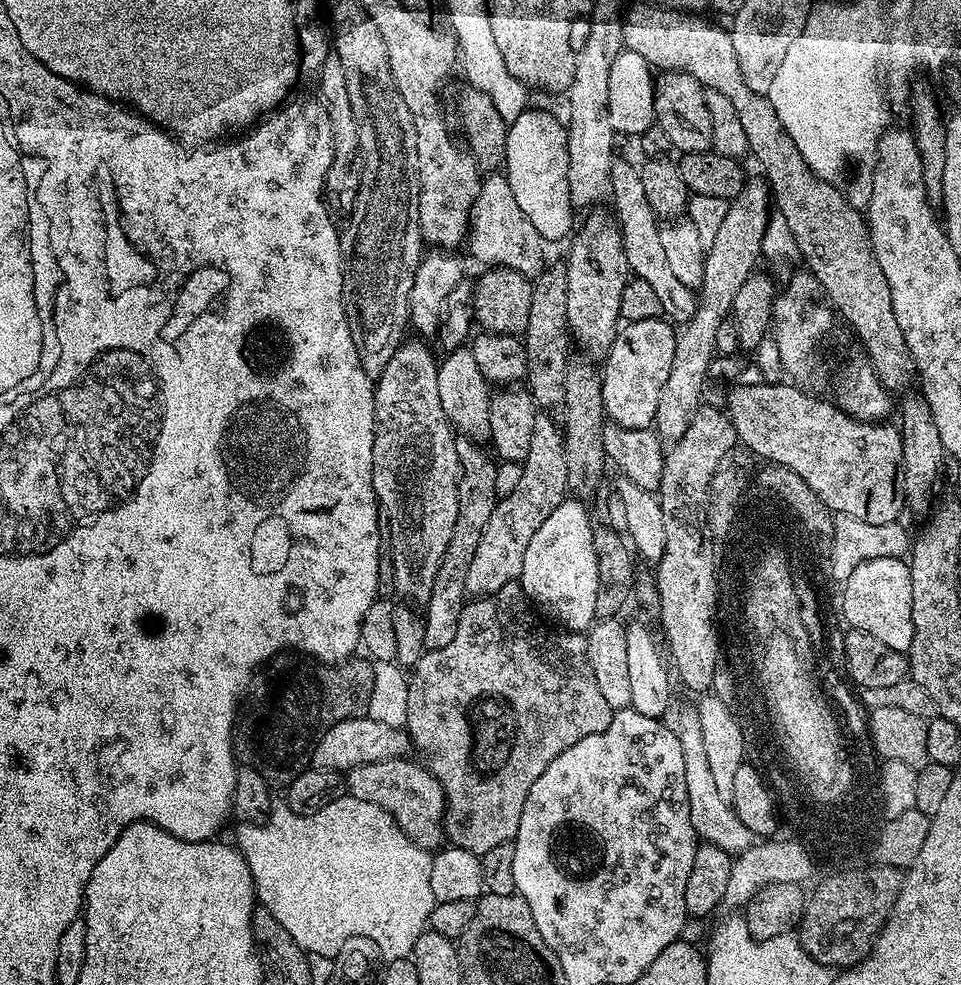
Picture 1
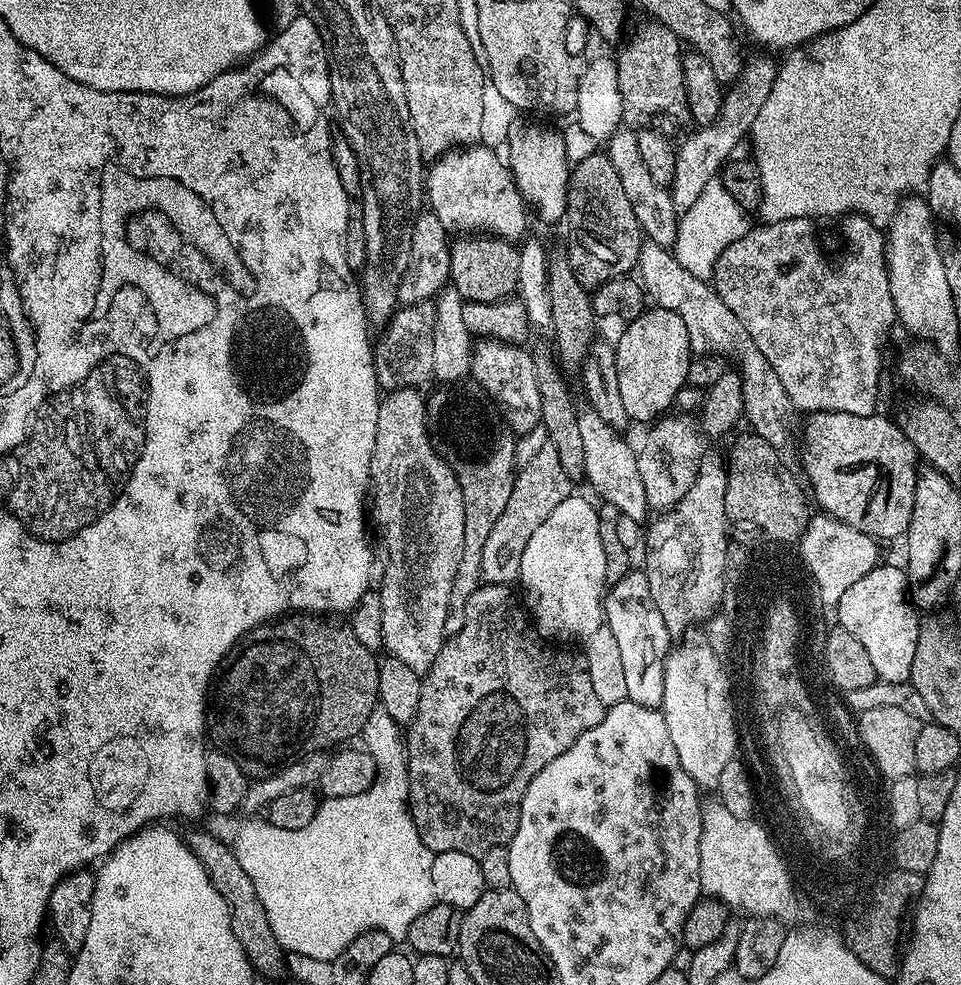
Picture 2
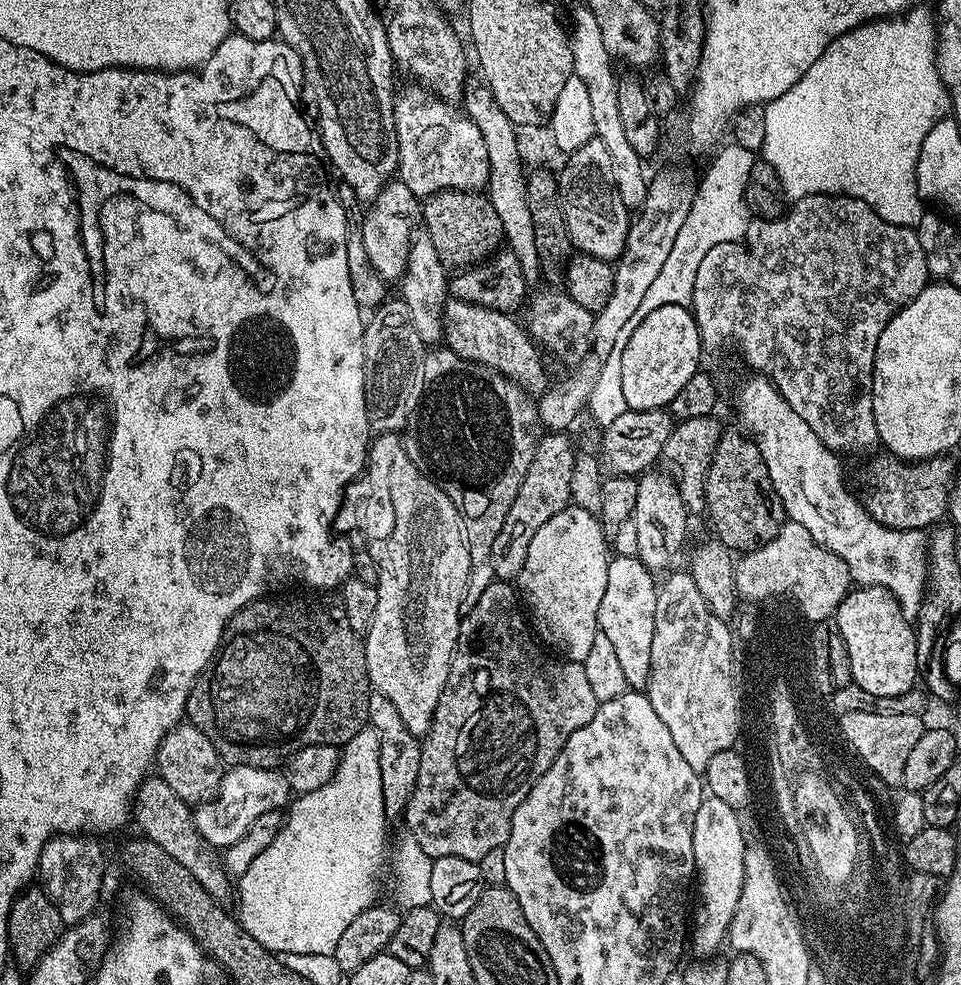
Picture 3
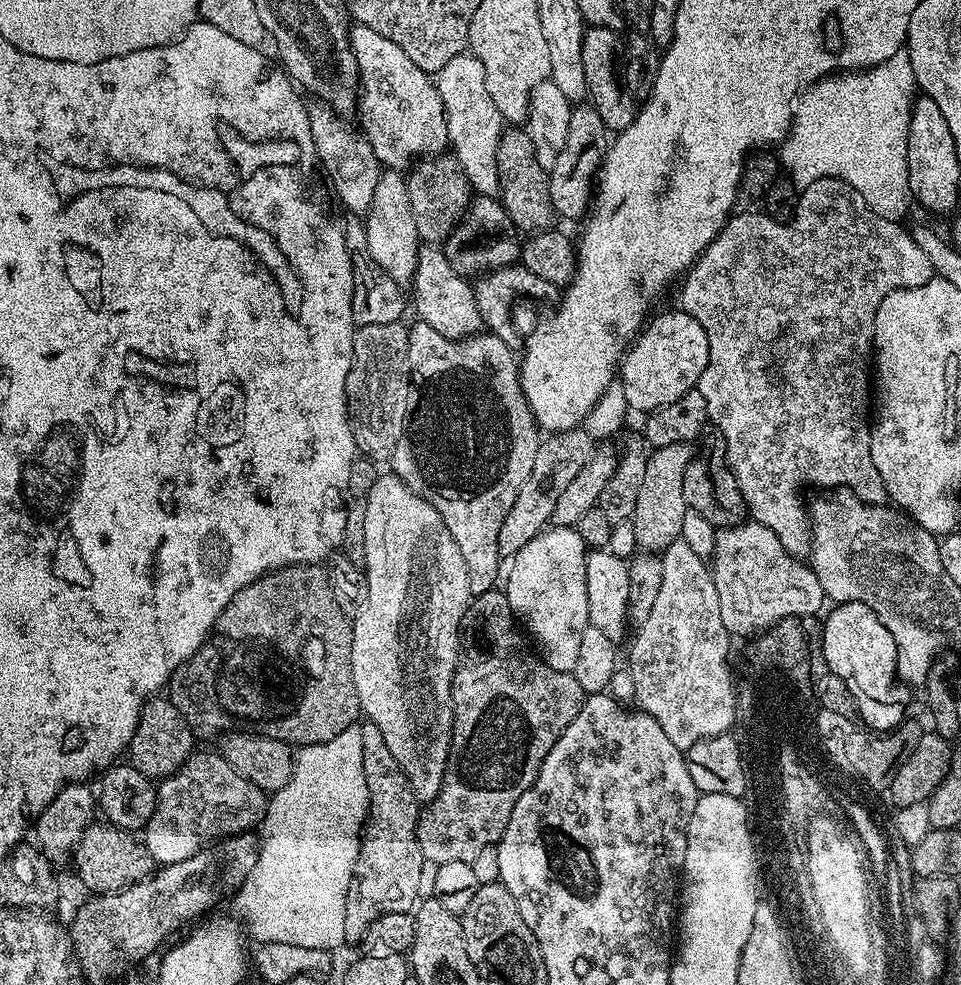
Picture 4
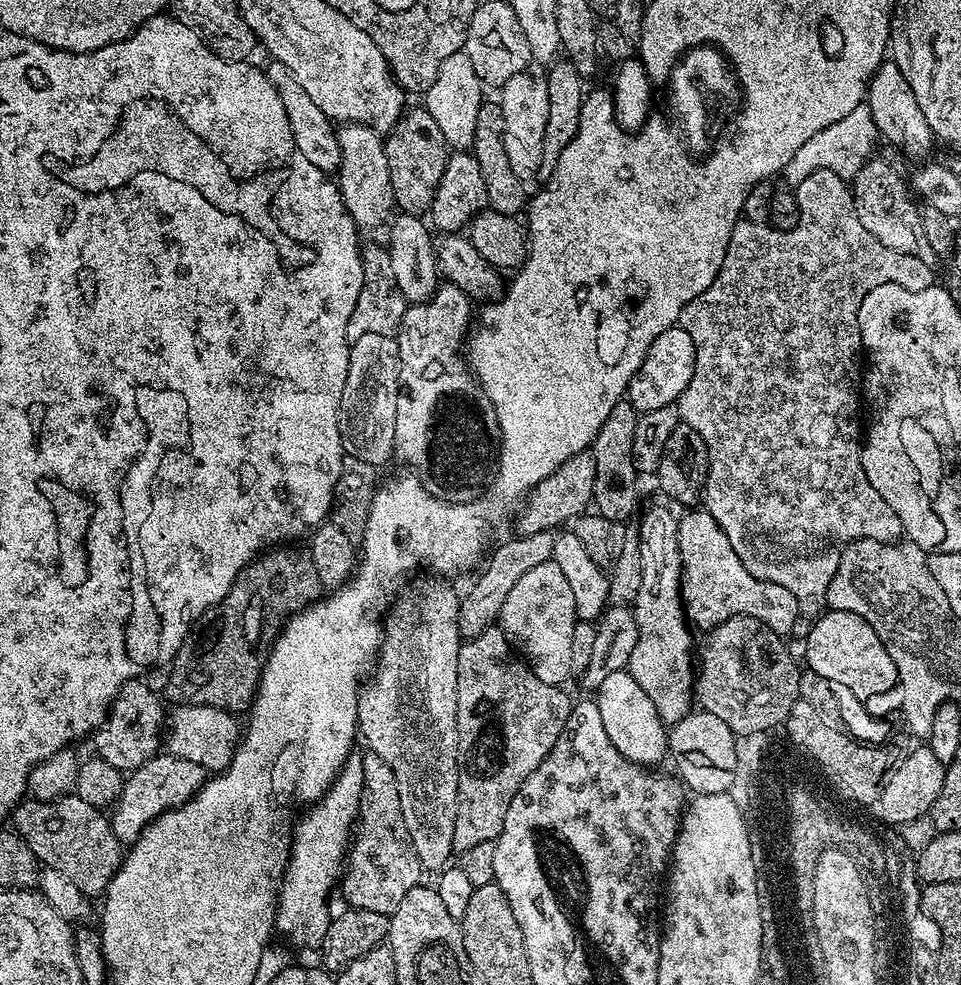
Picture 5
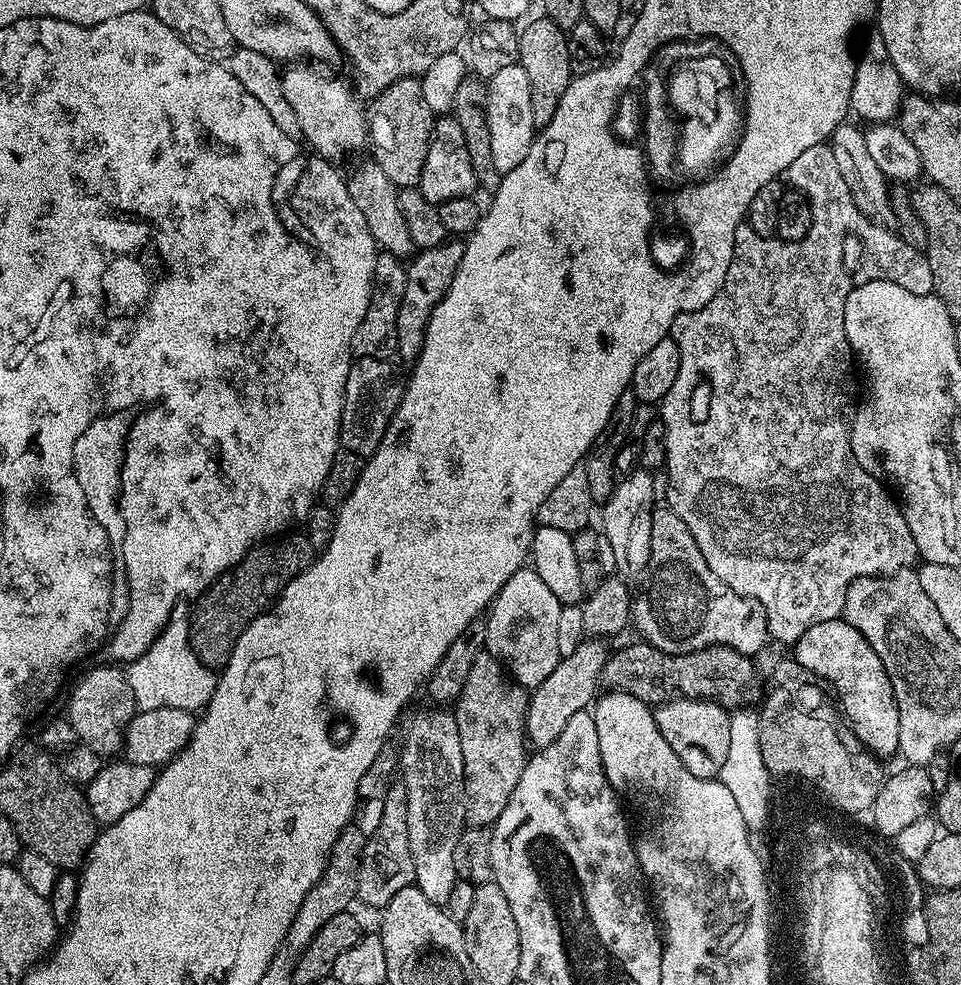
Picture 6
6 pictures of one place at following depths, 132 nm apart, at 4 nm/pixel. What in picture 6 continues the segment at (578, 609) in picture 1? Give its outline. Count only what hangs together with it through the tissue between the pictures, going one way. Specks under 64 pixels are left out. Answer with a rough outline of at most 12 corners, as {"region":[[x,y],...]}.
{"region":[[525,566],[486,613],[487,655],[546,681],[562,605]]}

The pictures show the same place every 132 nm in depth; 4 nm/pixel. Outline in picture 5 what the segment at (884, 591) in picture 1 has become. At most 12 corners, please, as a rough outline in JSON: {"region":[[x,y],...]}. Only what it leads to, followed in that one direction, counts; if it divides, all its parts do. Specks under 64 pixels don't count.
{"region":[[846,610],[811,621],[806,667],[860,700],[897,687],[874,626]]}

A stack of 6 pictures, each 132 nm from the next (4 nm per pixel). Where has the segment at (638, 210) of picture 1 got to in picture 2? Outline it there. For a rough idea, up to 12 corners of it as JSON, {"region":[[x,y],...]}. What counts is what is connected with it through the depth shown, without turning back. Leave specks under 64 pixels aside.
{"region":[[641,243],[652,304],[682,318],[696,356],[736,363],[747,427],[784,450],[792,399],[708,280]]}

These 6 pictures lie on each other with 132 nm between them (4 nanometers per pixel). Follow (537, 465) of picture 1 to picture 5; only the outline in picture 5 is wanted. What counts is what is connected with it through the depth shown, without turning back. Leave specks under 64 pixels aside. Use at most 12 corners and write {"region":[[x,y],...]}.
{"region":[[590,450],[562,462],[515,517],[526,536],[560,530],[593,503]]}

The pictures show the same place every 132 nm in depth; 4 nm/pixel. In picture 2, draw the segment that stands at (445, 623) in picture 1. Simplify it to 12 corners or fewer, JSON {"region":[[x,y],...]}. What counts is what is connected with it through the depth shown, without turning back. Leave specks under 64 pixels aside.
{"region":[[475,382],[426,400],[466,534],[445,637],[482,583],[482,546],[516,481],[517,437]]}

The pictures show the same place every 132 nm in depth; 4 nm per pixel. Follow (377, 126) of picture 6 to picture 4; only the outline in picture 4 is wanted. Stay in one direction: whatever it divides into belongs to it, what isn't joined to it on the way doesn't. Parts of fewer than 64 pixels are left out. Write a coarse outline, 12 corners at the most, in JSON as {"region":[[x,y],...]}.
{"region":[[451,154],[407,173],[421,241],[443,245],[474,195]]}

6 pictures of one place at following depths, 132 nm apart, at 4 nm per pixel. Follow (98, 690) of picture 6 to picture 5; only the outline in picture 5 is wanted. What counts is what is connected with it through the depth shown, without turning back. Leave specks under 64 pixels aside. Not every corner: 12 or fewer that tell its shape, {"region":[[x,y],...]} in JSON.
{"region":[[137,678],[112,699],[95,755],[121,770],[162,748],[165,701]]}

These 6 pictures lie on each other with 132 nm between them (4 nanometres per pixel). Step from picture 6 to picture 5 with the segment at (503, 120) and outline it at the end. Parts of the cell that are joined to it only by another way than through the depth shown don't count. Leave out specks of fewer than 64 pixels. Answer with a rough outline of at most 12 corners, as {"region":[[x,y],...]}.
{"region":[[532,70],[499,89],[506,156],[528,182],[546,164],[546,79]]}

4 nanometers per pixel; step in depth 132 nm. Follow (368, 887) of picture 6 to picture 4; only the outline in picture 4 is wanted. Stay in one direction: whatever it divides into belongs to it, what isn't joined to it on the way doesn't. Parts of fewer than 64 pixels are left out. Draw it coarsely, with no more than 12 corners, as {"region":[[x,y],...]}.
{"region":[[361,723],[369,790],[344,938],[412,912],[426,867],[418,801],[378,726]]}

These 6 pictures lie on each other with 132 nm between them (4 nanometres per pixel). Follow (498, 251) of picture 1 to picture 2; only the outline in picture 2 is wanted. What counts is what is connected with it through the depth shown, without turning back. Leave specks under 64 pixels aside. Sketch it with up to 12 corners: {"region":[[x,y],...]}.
{"region":[[465,146],[427,165],[426,204],[448,233],[525,235],[508,164]]}

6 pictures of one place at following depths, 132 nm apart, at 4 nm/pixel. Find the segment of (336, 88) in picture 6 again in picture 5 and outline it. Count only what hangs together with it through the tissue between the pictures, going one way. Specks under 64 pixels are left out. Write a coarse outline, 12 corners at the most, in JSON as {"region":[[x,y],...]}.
{"region":[[345,123],[338,187],[357,229],[393,219],[381,133]]}

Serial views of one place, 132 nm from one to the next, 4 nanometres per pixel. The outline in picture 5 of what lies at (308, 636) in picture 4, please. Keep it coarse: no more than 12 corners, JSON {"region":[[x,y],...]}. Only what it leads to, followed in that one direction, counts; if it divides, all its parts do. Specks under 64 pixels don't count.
{"region":[[277,546],[192,625],[173,705],[251,709],[291,617],[322,596],[311,554]]}

